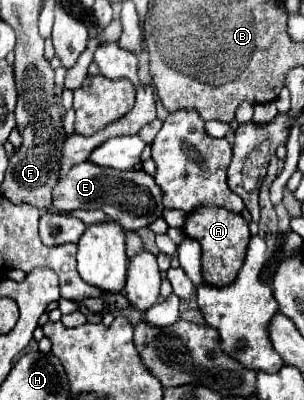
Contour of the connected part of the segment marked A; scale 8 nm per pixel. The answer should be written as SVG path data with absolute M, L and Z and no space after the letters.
M201 206L201 210L193 210L187 214L183 224L185 236L197 240L201 244L201 266L203 266L203 280L209 286L229 286L235 278L239 268L243 266L247 244L251 238L249 226L241 214L233 214L231 210L219 206Z

